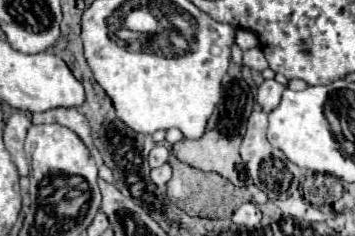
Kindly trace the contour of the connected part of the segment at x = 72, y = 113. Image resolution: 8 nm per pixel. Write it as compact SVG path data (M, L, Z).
M58 107L58 109L50 109L50 111L42 111L42 113L34 113L32 115L32 123L60 123L72 131L76 131L80 135L80 139L86 143L88 149L92 147L92 135L90 135L90 125L86 121L86 117L78 111L78 109L70 109L70 107Z

